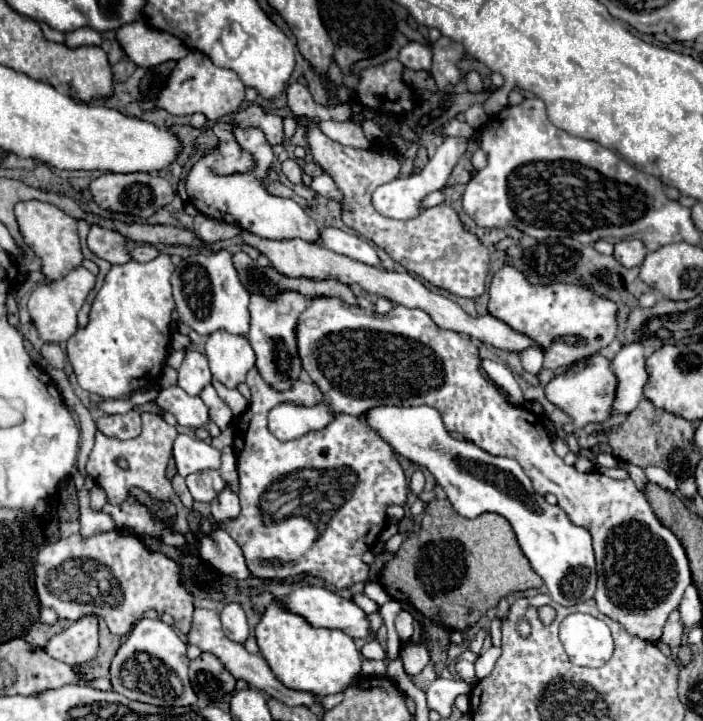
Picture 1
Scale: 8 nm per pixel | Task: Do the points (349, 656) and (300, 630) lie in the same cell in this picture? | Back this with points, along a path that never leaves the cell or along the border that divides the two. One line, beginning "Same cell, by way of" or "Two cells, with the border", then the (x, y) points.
Same cell, by way of (329, 654)

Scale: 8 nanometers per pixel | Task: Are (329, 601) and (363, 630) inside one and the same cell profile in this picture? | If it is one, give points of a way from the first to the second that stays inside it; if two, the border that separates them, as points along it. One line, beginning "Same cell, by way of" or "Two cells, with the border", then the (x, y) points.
Same cell, by way of (336, 618), (361, 628)

